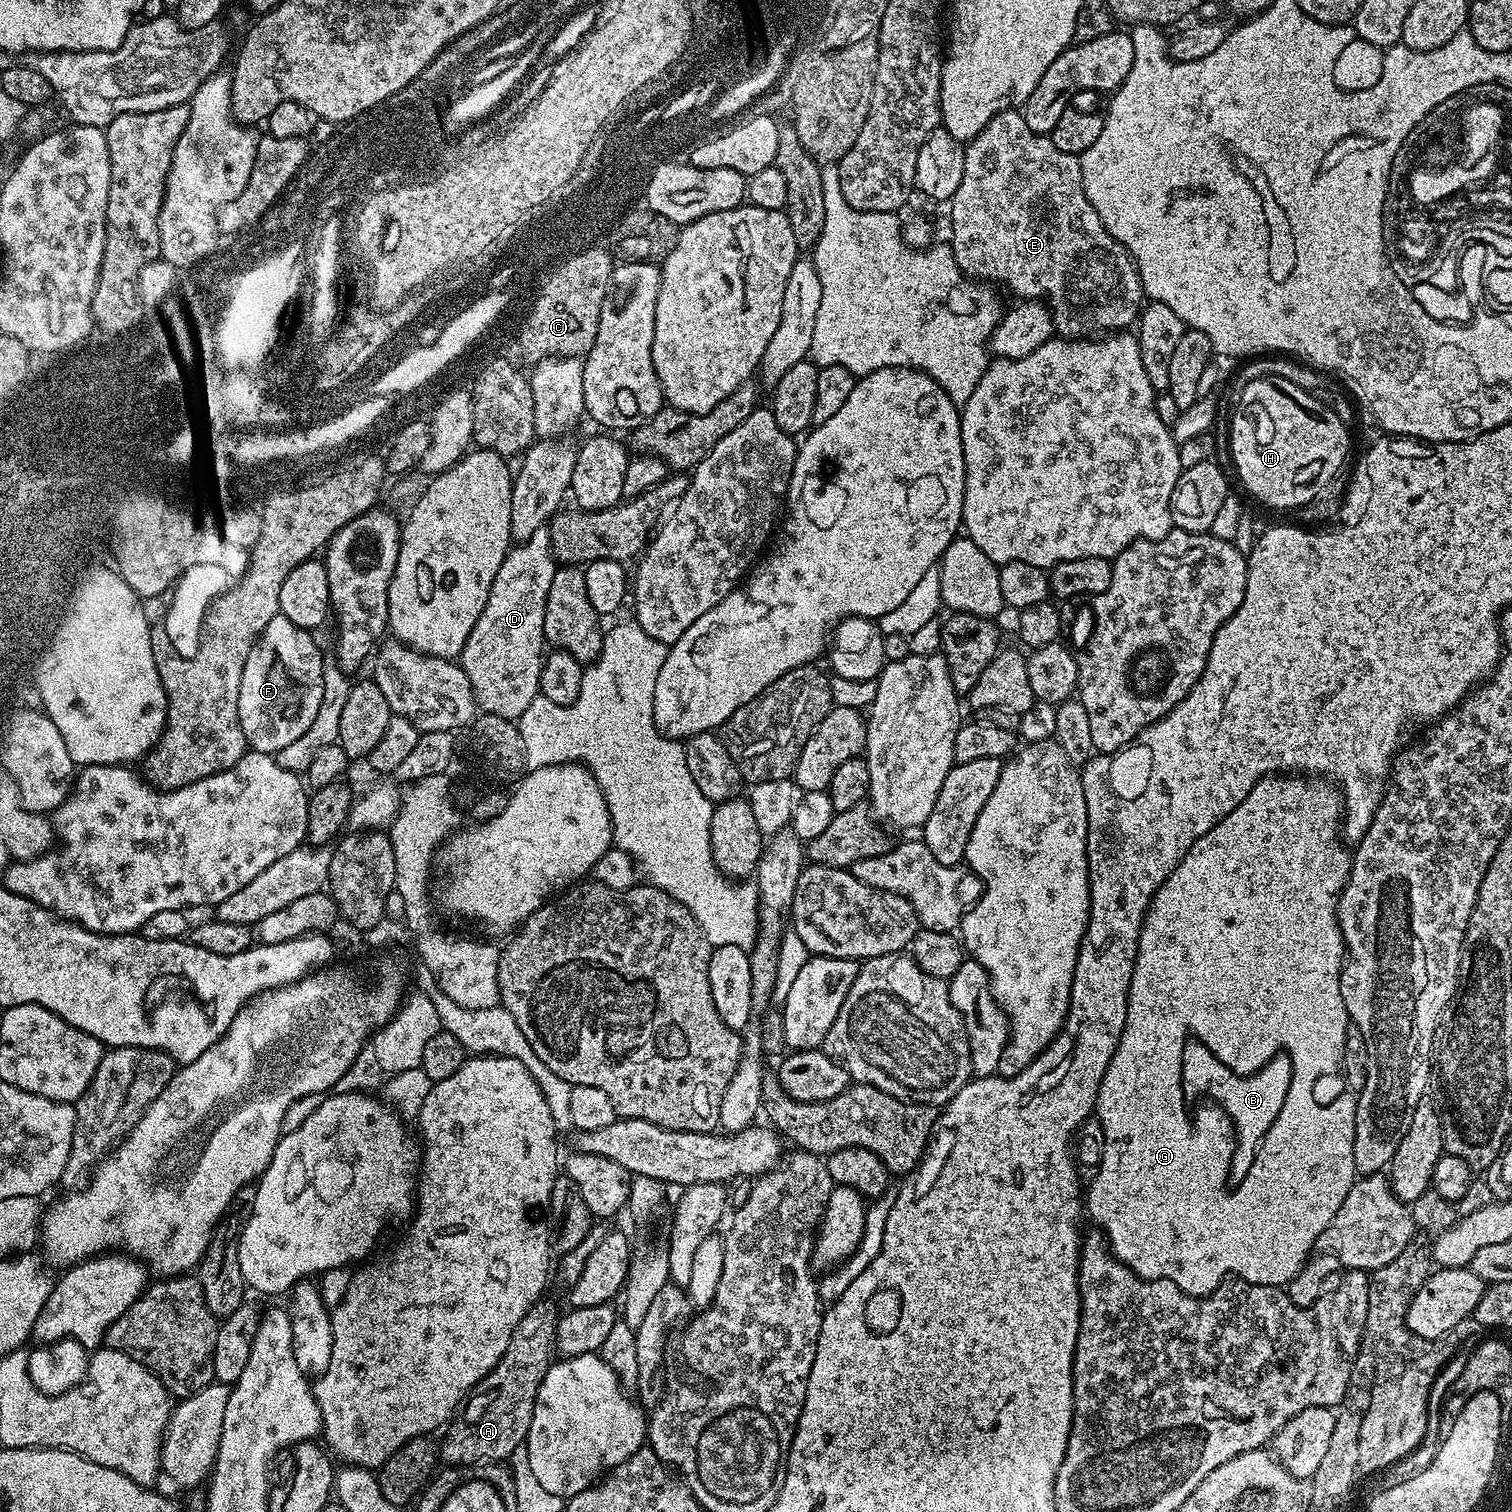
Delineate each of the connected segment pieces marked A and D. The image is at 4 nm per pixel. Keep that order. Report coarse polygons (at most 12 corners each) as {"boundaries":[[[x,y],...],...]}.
{"boundaries":[[[541,1298],[447,1425],[445,1465],[527,1441],[560,1310]],[[547,527],[509,547],[460,650],[481,713],[539,693]]]}

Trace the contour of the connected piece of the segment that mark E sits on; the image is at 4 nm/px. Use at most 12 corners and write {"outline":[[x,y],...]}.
{"outline":[[997,113],[967,141],[950,247],[1045,301],[1055,331],[1131,329],[1131,256],[1077,153]]}

